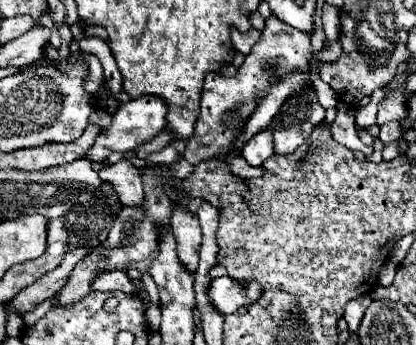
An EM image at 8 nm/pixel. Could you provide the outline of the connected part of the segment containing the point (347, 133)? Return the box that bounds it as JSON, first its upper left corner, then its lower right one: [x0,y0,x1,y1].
[331,104,375,154]

